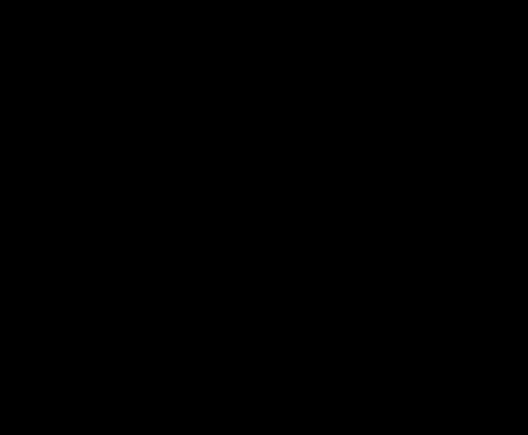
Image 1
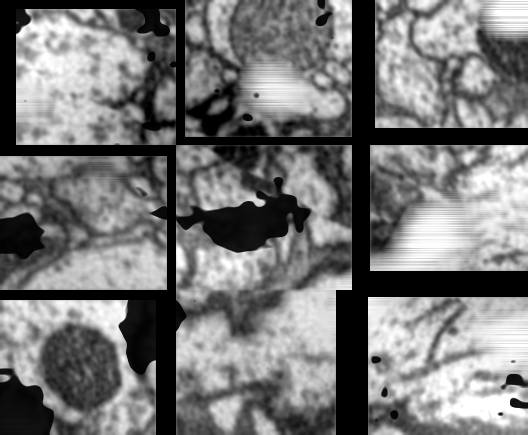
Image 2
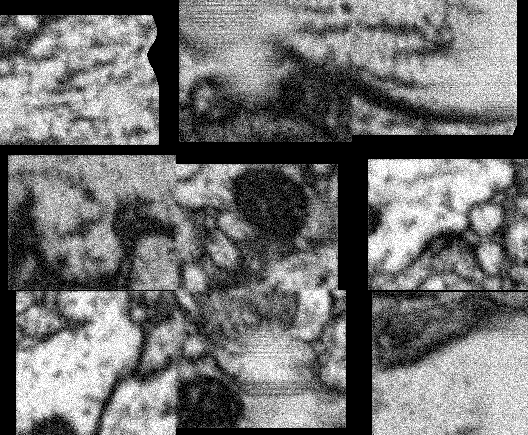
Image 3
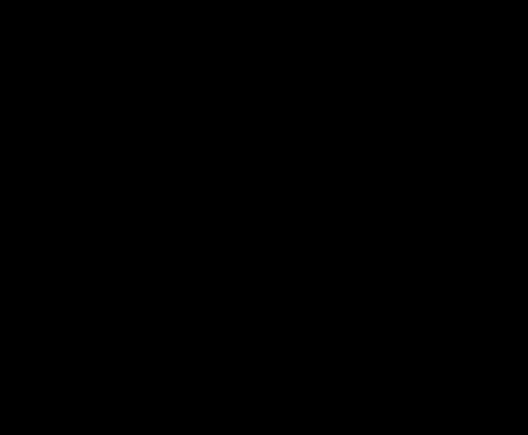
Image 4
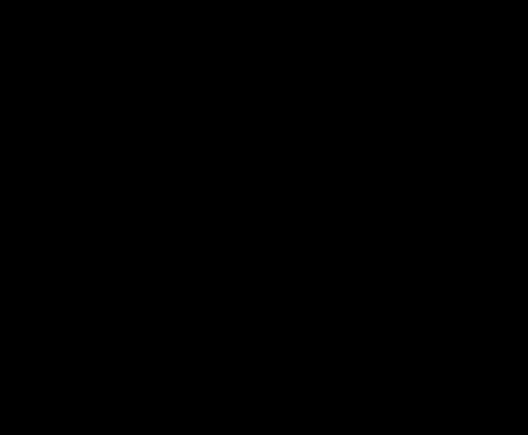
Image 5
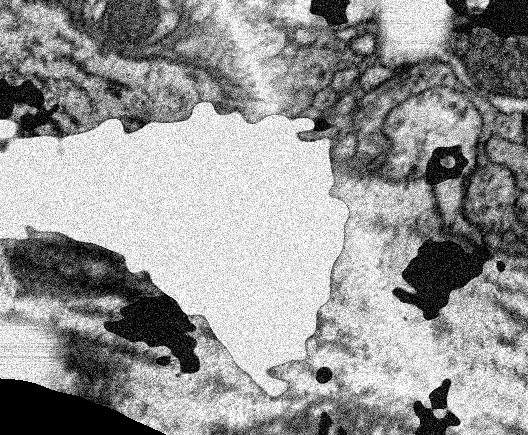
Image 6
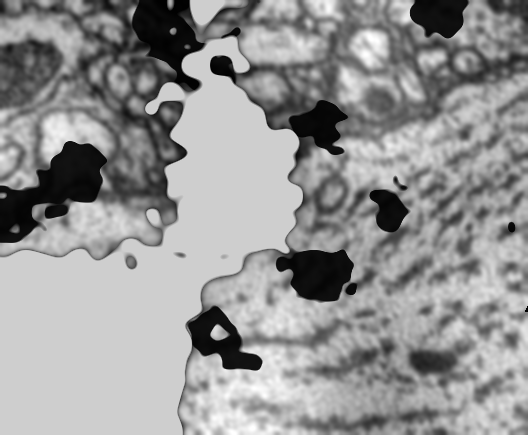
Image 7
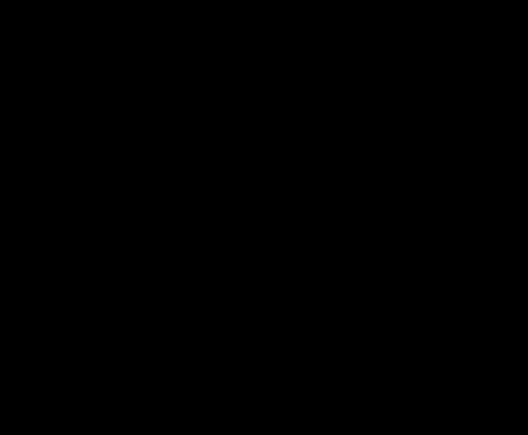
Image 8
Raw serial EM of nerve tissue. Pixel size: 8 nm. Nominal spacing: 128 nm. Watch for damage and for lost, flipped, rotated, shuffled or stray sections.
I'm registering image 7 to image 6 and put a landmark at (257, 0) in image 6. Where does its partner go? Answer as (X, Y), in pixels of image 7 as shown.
(254, 48)

